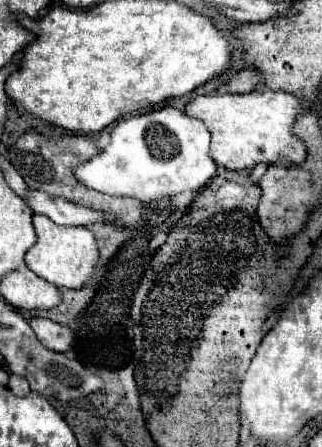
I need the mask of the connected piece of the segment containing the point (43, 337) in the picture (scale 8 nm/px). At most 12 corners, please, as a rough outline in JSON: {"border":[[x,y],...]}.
{"border":[[32,317],[38,341],[52,351],[68,351],[74,333],[46,317]]}

